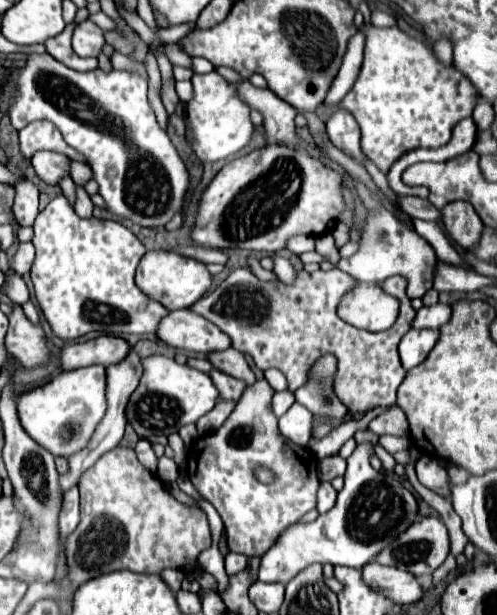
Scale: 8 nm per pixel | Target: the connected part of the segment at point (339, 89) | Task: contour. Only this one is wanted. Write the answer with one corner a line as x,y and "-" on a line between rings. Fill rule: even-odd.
357,32
351,40
349,40
349,48
347,54
343,58
343,64
339,68
339,74
335,76
325,102
327,104
335,104
339,102
355,84
359,70
361,70
361,58
363,58
363,34

